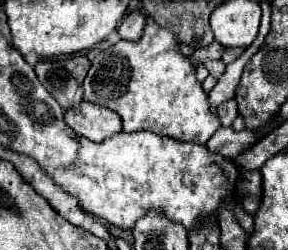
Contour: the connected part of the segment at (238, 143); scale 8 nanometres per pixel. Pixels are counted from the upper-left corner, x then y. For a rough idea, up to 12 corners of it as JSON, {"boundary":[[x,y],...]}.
{"boundary":[[220,127],[206,147],[222,157],[236,159],[250,149],[258,135],[248,129],[236,133]]}

